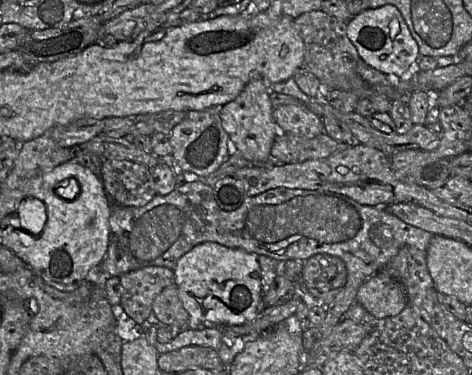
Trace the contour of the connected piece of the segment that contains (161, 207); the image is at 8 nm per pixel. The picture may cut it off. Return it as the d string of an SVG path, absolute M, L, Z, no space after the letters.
M198 180L194 182L186 182L182 186L177 186L172 192L167 195L158 195L142 207L129 207L116 205L111 203L111 215L110 215L110 240L108 251L105 259L101 264L101 268L109 276L118 276L141 269L148 266L162 266L174 270L177 261L188 251L190 251L194 246L205 243L213 242L223 245L228 248L242 249L248 253L256 254L257 256L263 255L273 258L278 261L287 261L289 259L305 261L308 258L317 254L328 254L341 258L347 268L347 282L346 287L358 289L360 285L367 280L369 277L377 273L382 267L391 260L398 251L405 245L411 245L420 250L426 251L429 245L429 241L433 234L422 230L420 228L414 227L410 224L405 223L395 215L391 214L389 211L383 208L377 208L374 206L368 206L360 204L353 199L330 191L316 191L316 190L303 190L303 189L290 189L290 188L276 188L267 190L256 196L247 196L242 203L242 205L234 211L224 211L222 210L214 197L213 188Z

